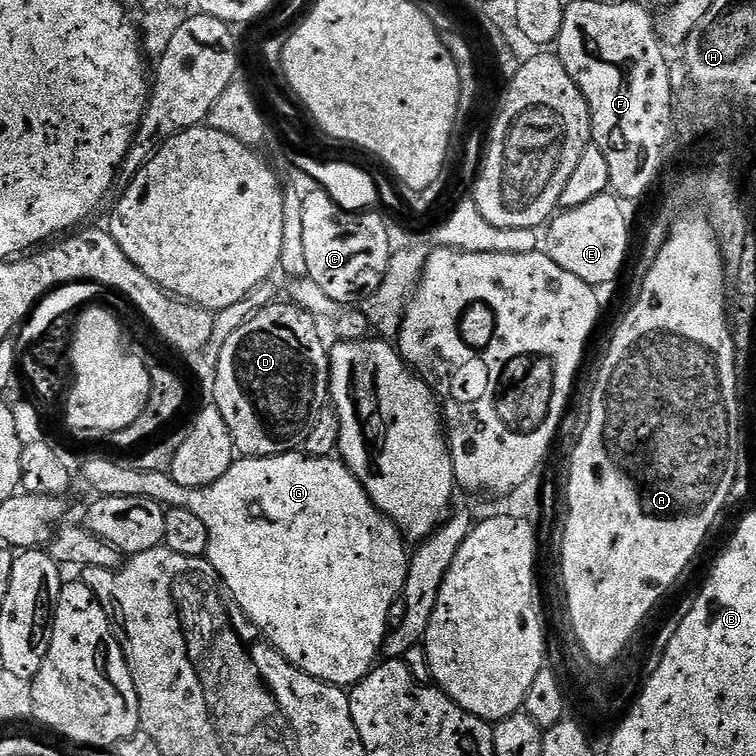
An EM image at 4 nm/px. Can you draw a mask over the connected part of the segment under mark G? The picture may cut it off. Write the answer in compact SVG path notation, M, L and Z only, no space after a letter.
M300 450L277 456L250 456L237 459L232 463L230 470L226 470L226 474L222 474L222 478L218 478L218 482L205 488L187 488L186 486L178 486L178 482L174 482L174 478L168 472L142 470L138 466L127 468L126 465L119 464L116 460L95 456L85 459L82 467L84 467L84 480L96 491L97 497L151 498L152 500L161 500L168 506L187 506L206 525L206 534L208 535L206 559L212 563L214 570L228 588L228 593L236 599L236 605L247 614L252 625L264 635L265 640L273 648L277 648L298 670L302 670L327 684L336 684L345 690L351 689L352 685L357 684L363 676L372 671L384 647L384 638L390 631L388 622L390 606L394 606L394 602L404 595L404 583L410 563L410 548L407 548L409 545L406 543L405 537L401 536L396 523L377 510L374 502L366 494L366 490L358 482L358 478L354 478L354 474L344 465L343 460L335 455L305 456Z

